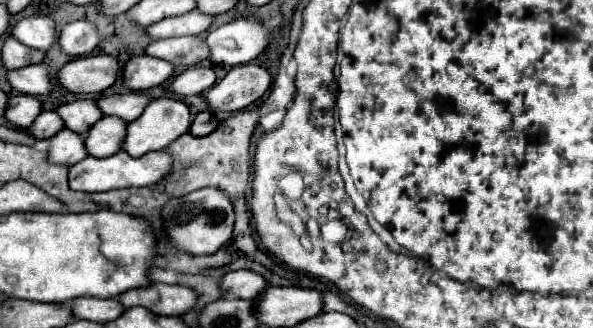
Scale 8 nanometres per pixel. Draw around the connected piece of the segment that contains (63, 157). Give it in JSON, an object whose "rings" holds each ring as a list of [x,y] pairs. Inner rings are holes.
{"rings":[[[67,128],[59,130],[51,140],[49,140],[49,150],[47,150],[47,160],[53,164],[63,164],[63,166],[73,166],[79,160],[87,156],[87,150],[83,146],[83,138]]]}

